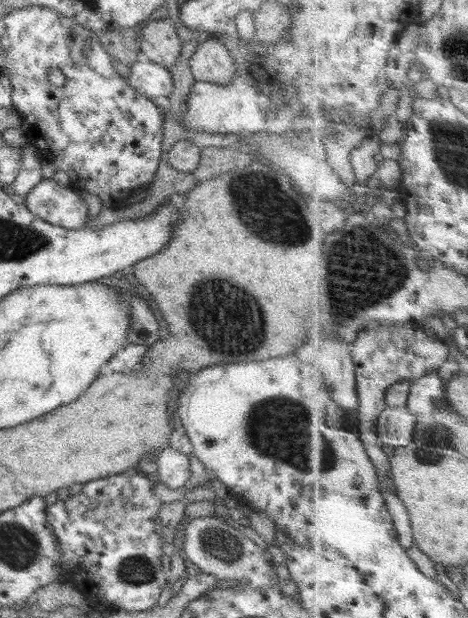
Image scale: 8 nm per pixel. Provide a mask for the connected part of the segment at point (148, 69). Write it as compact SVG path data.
M142 57L130 66L126 81L137 93L160 103L174 90L169 69Z

